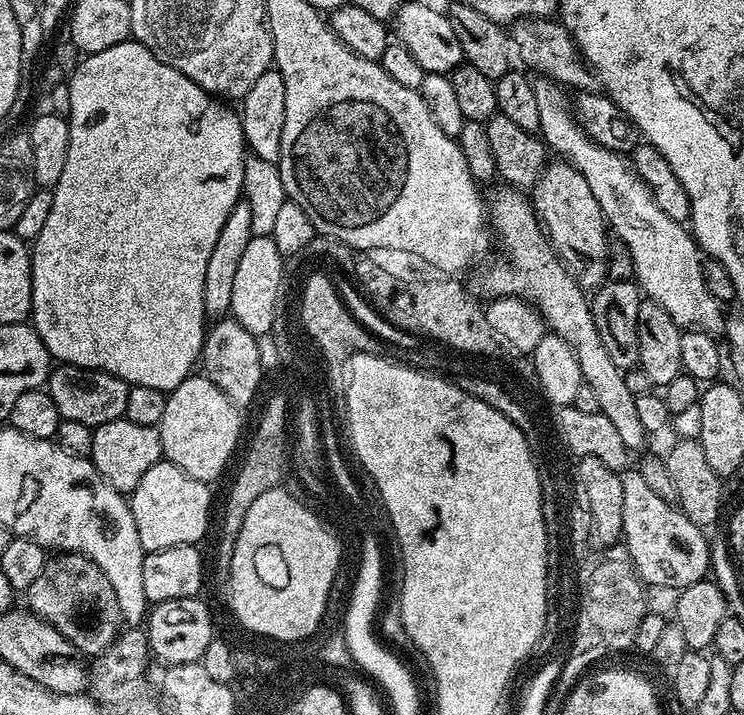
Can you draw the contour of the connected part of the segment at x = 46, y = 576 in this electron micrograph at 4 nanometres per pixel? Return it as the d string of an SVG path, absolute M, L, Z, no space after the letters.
M60 552L49 555L46 566L42 566L42 575L26 589L27 607L35 615L41 616L58 634L62 634L74 645L76 651L88 658L95 658L115 642L122 631L122 617L118 598L114 594L114 586L110 586L110 578L102 574L102 570L93 560L78 552Z

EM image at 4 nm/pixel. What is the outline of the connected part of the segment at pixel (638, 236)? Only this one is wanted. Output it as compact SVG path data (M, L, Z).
M537 75L532 85L534 98L538 98L539 135L551 151L552 148L556 151L557 157L567 160L586 178L590 194L598 198L609 229L615 239L626 242L630 258L634 258L632 275L641 293L658 302L682 330L693 328L719 337L724 330L726 312L714 294L706 290L702 279L702 253L691 231L662 210L656 193L621 153L603 148L582 131L561 85L542 75Z

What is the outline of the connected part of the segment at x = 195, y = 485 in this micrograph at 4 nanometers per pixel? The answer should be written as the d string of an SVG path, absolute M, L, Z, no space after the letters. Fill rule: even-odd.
M165 459L146 470L142 482L138 482L138 486L130 493L130 503L134 526L138 526L138 542L142 542L145 553L183 544L199 545L200 539L208 532L208 515L214 512L202 482L190 478L190 474Z

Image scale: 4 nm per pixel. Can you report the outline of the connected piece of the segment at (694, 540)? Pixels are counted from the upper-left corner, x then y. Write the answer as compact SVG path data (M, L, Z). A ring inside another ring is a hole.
M637 470L625 471L620 481L622 482L622 530L624 531L622 543L628 549L628 557L632 559L635 575L645 585L653 584L656 588L673 588L673 590L685 588L705 579L710 572L710 540L705 529L690 522L690 518L686 518L686 514L680 511L677 505L658 498Z

